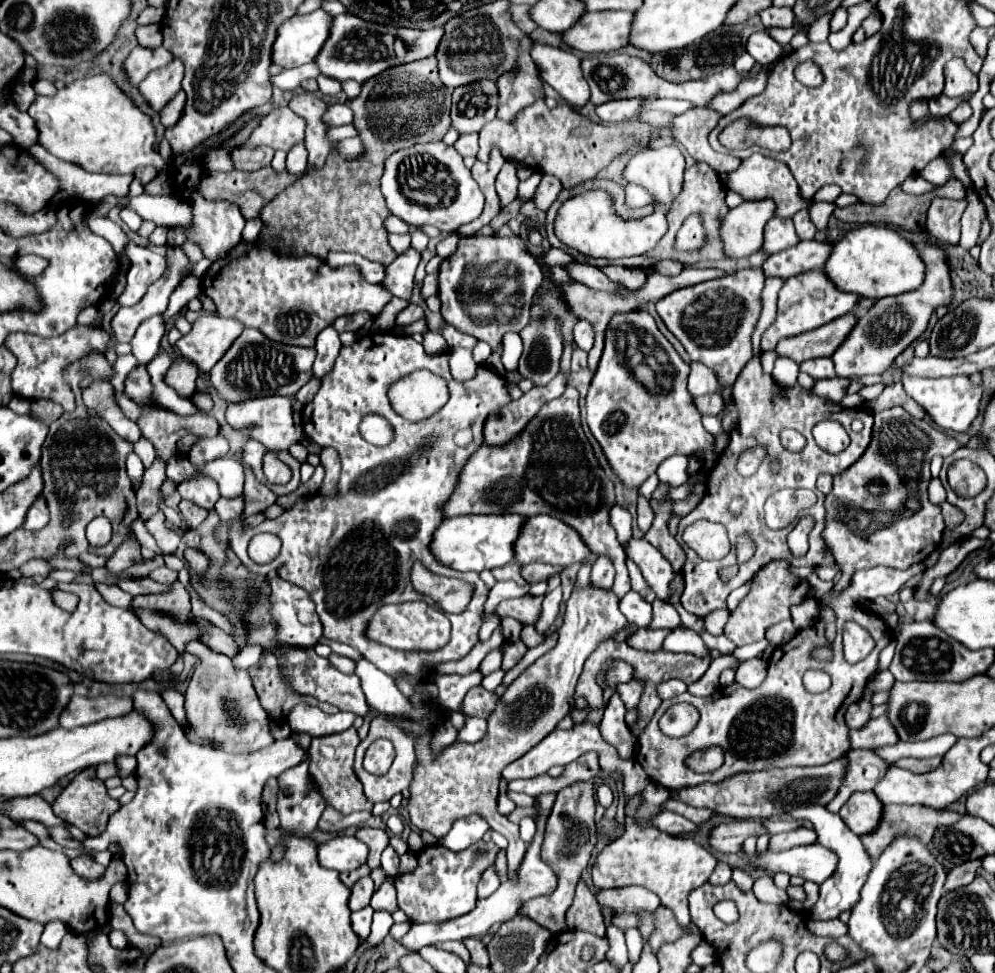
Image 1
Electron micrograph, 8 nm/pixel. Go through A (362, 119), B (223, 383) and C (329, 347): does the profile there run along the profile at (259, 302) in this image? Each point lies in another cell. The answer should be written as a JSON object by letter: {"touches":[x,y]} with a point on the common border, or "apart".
{"A":{"touches":[290,255]},"B":{"touches":[276,341]},"C":{"touches":[319,332]}}

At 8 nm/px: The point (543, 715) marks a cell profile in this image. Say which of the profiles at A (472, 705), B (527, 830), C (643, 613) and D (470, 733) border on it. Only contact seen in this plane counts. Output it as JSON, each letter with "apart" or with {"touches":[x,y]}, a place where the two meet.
{"A":{"touches":[494,708]},"B":{"touches":[520,837]},"C":{"touches":[620,610]},"D":{"touches":[478,739]}}

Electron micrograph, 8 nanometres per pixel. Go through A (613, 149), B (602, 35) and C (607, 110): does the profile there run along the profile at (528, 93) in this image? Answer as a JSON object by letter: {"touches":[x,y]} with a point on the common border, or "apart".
{"A":{"touches":[515,117]},"B":"apart","C":"apart"}

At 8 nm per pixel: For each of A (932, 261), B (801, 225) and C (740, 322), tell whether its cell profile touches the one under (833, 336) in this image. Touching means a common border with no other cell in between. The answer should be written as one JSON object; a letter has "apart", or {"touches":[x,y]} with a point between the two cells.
{"A":{"touches":[845,338]},"B":"apart","C":"apart"}

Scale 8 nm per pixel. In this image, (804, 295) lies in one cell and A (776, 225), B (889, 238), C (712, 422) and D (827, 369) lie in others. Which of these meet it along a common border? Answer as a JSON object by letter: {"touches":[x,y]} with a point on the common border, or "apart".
{"A":"apart","B":{"touches":[838,288]},"C":"apart","D":"apart"}

